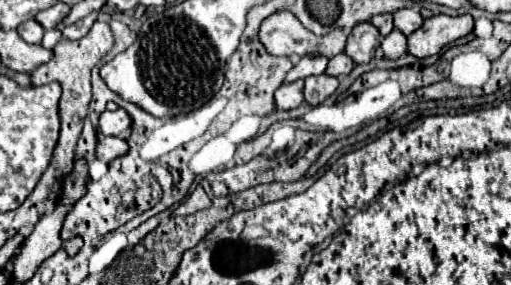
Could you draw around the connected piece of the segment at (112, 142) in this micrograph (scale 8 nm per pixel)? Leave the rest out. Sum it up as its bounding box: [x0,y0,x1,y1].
[96,137,128,163]

